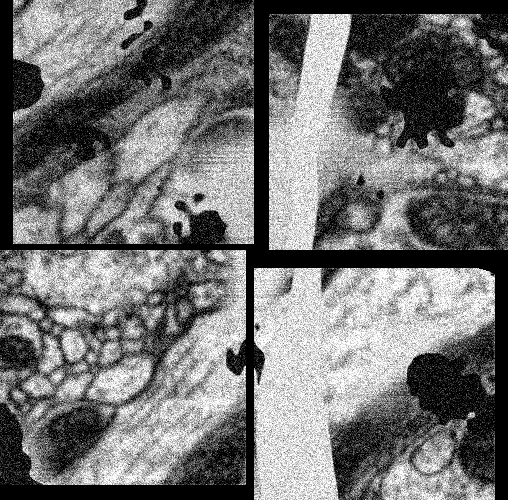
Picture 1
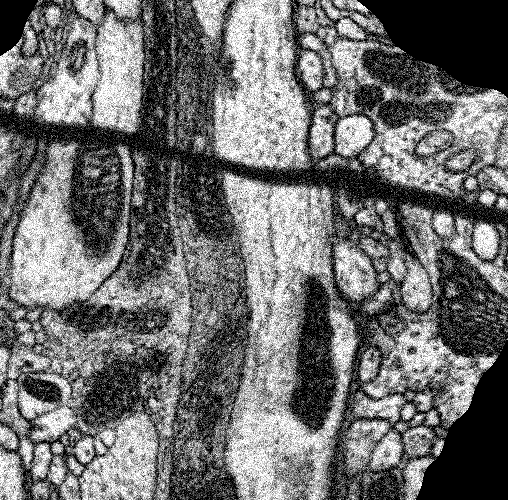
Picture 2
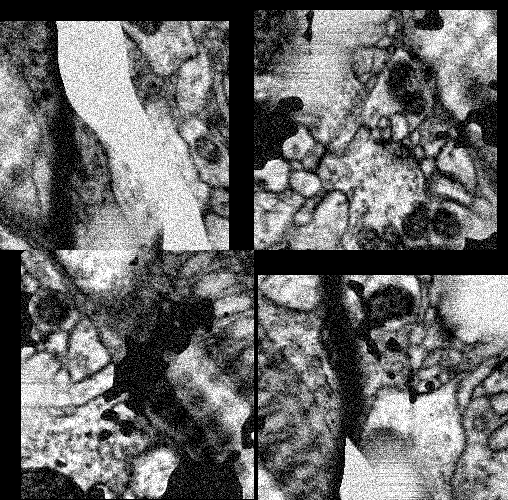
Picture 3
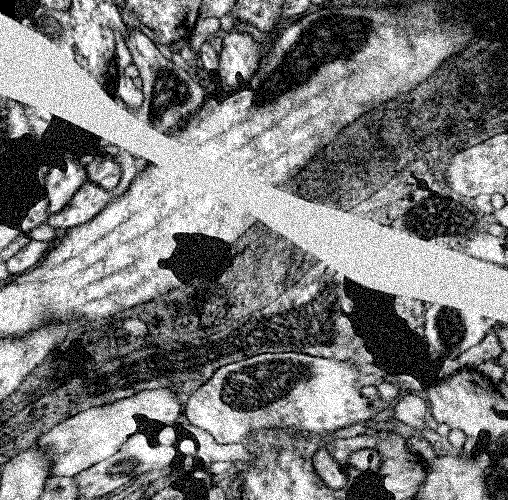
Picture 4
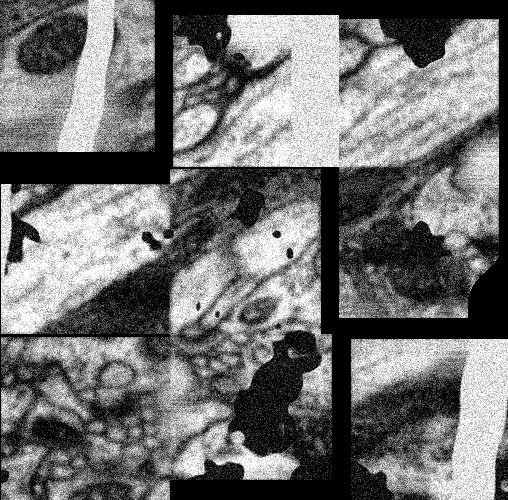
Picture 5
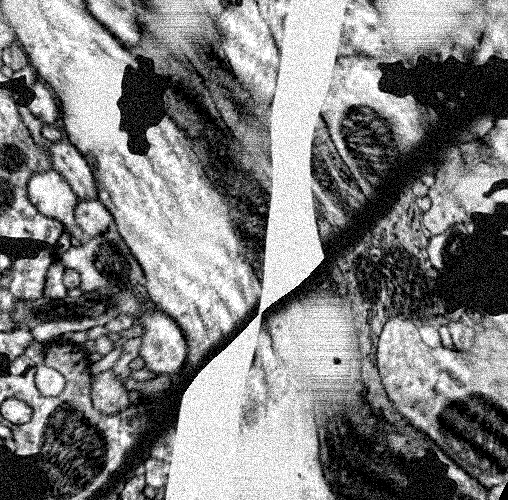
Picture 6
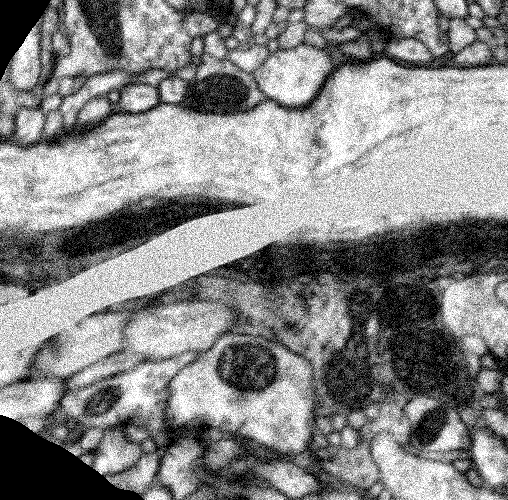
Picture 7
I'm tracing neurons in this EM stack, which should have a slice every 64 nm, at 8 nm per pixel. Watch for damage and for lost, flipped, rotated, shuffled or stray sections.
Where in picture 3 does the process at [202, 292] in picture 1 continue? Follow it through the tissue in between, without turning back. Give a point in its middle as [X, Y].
[124, 413]

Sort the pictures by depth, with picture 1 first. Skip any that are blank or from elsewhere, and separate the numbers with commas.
1, 7, 5, 6, 2, 4, 3

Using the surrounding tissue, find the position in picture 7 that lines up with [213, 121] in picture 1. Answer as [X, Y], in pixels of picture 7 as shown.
[251, 343]

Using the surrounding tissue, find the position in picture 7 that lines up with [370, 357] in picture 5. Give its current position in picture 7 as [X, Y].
[292, 184]

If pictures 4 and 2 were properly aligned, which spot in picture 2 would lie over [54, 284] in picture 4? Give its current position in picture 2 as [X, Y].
[265, 77]

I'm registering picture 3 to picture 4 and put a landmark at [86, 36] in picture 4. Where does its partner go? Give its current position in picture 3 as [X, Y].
[366, 178]

